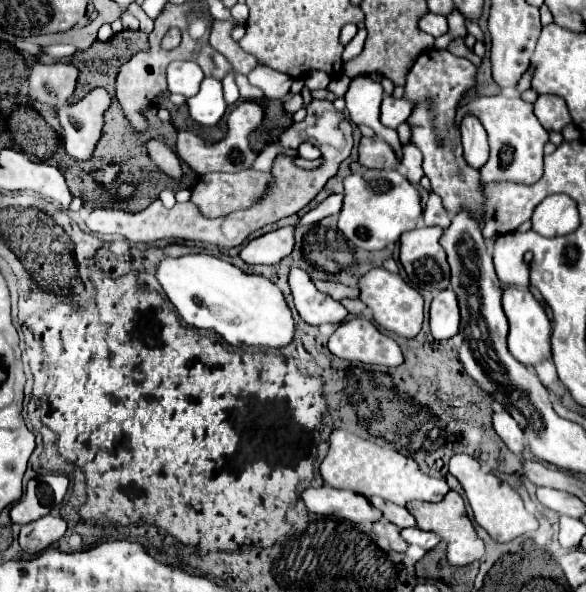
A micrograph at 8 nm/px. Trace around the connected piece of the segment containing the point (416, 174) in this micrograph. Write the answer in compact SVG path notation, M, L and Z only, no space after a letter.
M408 141L406 145L402 145L402 167L404 167L404 175L410 183L418 183L424 175L422 171L422 153L418 151L418 147L414 147L412 141Z

